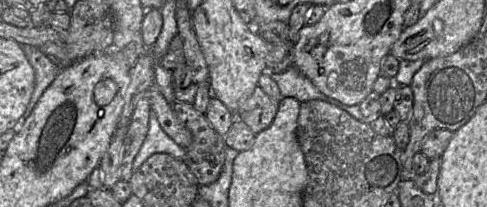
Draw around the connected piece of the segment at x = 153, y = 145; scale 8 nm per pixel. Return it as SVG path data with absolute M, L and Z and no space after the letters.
M150 111L149 126L146 137L133 161L133 172L136 171L148 157L155 153L167 153L176 159L185 161L186 149L178 145L161 128L154 111Z

